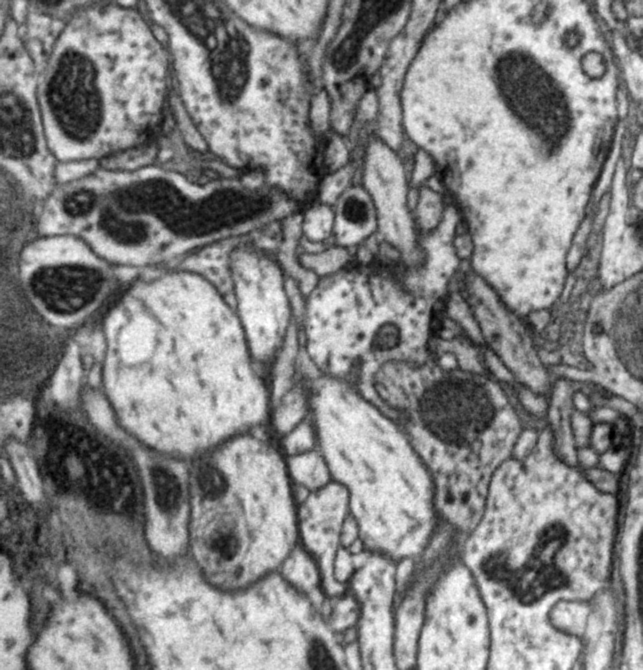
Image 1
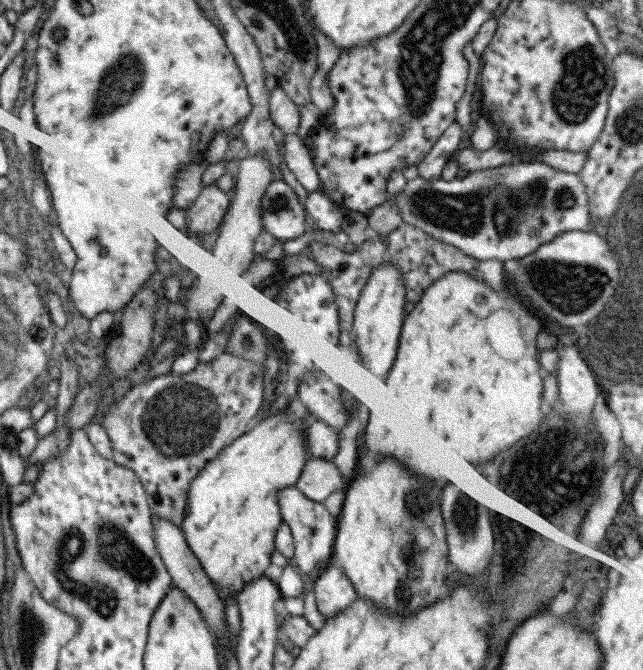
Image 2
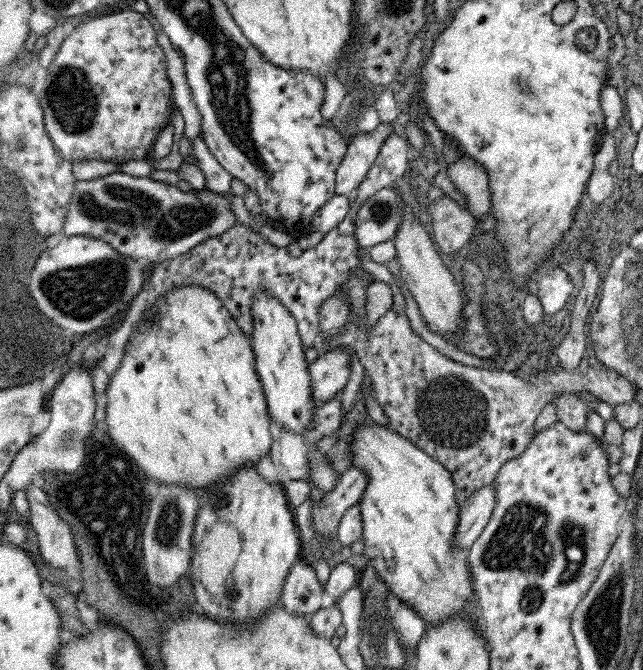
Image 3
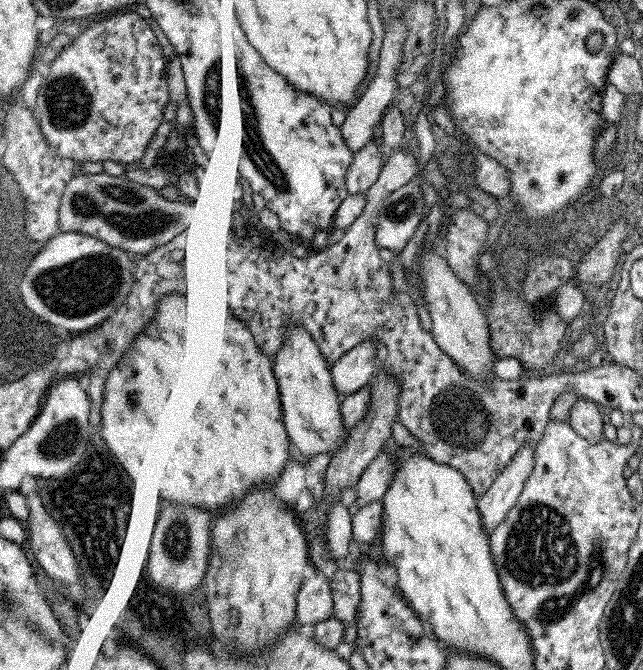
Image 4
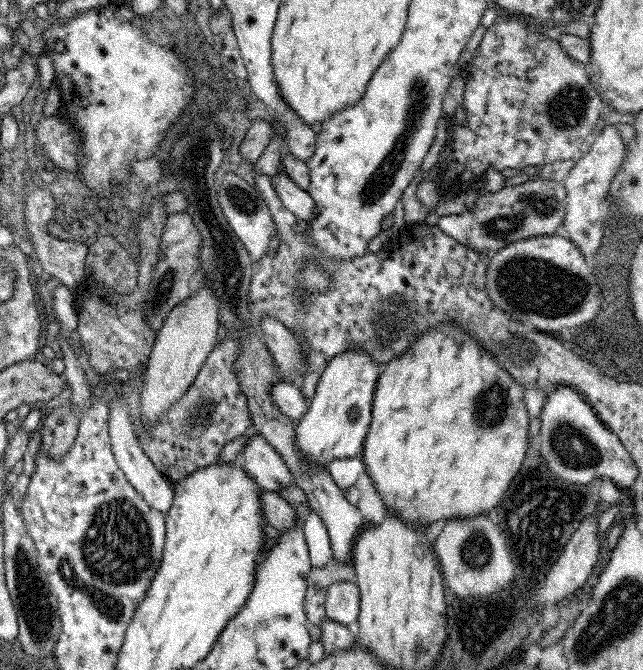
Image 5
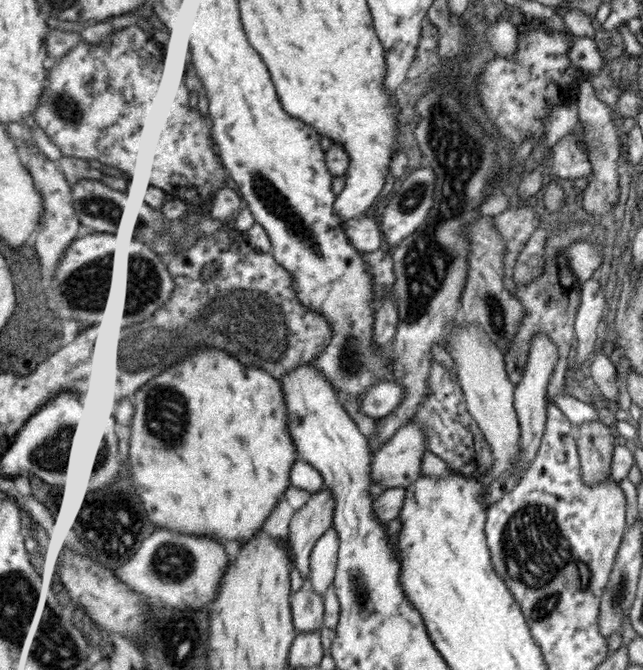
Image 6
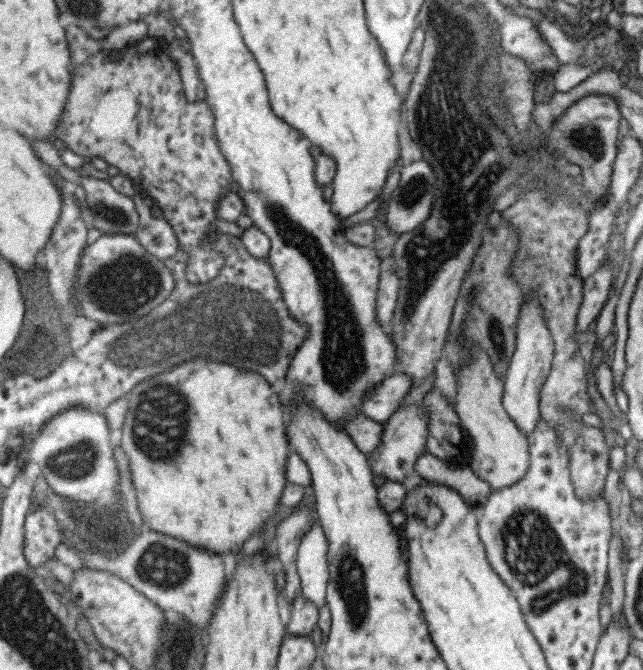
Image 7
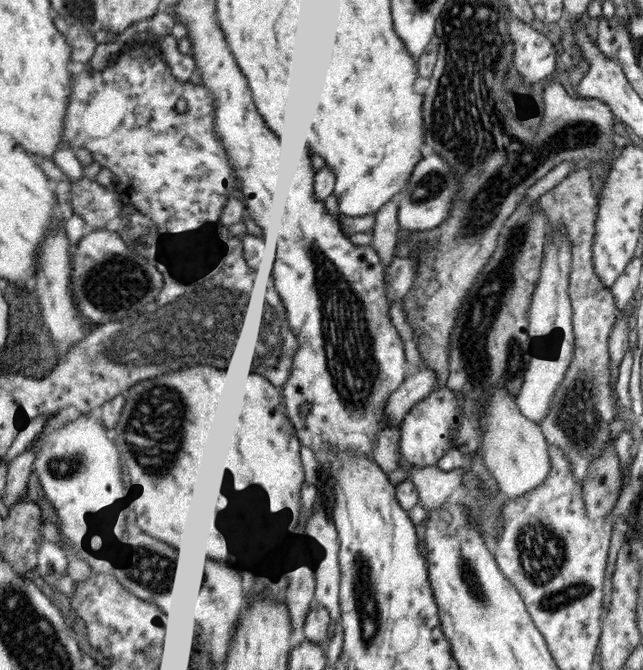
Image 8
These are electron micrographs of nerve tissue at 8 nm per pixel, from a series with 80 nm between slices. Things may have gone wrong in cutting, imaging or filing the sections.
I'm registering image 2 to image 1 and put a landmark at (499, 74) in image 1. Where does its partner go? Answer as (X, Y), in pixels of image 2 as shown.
(148, 67)

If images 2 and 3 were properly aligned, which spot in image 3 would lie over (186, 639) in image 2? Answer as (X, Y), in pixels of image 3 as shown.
(448, 628)

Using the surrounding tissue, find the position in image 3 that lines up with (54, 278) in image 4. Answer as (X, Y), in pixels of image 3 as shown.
(67, 281)

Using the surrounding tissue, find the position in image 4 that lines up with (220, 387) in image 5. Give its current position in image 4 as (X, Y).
(433, 389)

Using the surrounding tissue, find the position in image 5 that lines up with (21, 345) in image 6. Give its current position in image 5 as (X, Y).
(611, 348)

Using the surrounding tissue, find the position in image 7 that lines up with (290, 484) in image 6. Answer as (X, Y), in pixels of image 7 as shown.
(280, 481)

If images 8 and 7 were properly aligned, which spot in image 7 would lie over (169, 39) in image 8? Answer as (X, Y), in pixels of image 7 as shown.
(180, 41)

